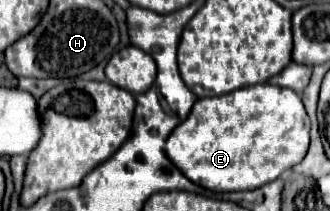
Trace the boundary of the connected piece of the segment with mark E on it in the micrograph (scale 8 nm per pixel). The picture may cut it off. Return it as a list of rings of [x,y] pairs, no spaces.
[[[269,83],[243,87],[219,97],[197,99],[189,117],[179,123],[165,143],[165,153],[169,159],[181,169],[185,177],[193,183],[203,185],[211,191],[227,193],[227,191],[249,191],[257,189],[269,181],[275,181],[285,169],[295,167],[303,161],[309,151],[309,131],[311,121],[305,113],[305,105],[293,89],[281,89]]]

